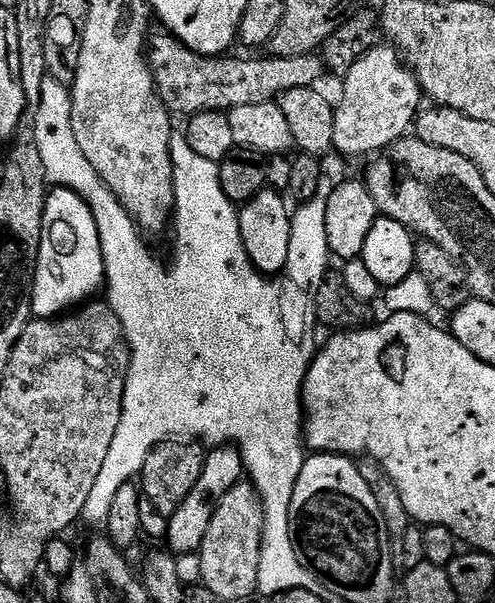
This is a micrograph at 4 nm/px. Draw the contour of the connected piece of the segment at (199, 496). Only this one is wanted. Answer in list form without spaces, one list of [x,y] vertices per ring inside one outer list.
[[[233,444],[218,445],[207,452],[204,469],[200,473],[199,481],[196,481],[195,488],[188,493],[180,509],[169,516],[166,543],[171,552],[179,555],[201,550],[209,522],[212,521],[214,507],[219,504],[220,497],[241,482],[244,476],[245,463],[242,454]]]

